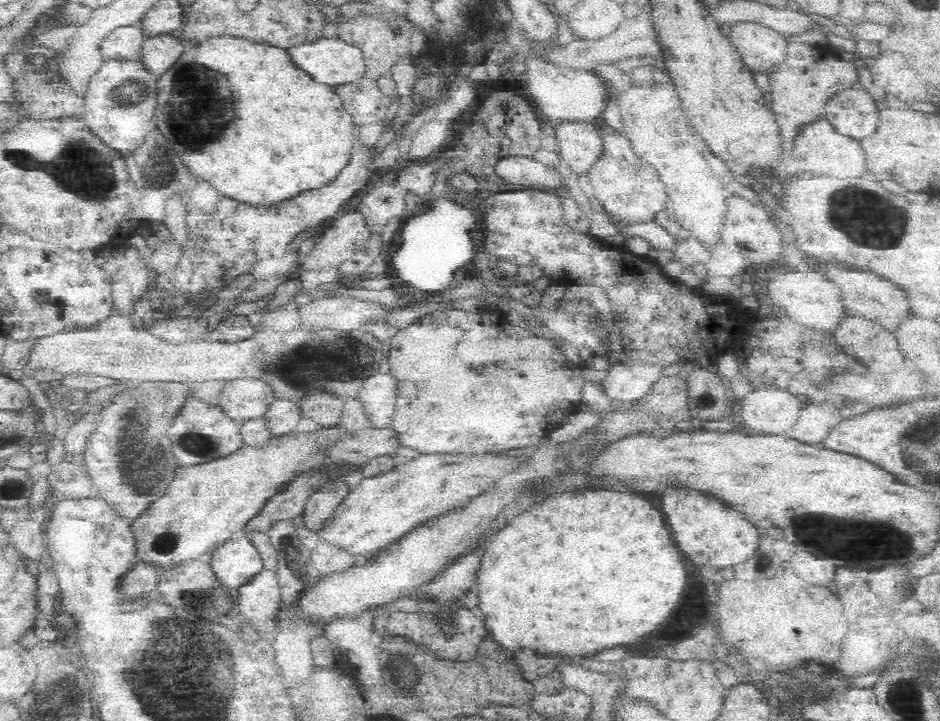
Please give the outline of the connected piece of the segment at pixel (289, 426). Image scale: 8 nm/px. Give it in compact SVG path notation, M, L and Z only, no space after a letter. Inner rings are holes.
M287 399L276 400L261 419L266 421L268 435L271 437L289 434L303 425L298 403Z

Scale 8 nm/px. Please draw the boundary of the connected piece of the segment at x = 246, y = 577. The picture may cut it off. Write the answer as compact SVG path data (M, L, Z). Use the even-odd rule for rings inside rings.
M237 537L220 544L210 557L210 568L232 594L263 571L263 558L252 539Z

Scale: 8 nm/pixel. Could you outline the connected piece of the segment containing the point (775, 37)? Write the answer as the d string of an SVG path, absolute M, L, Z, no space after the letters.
M742 21L729 27L727 35L744 64L761 83L787 60L790 42L778 31L756 22Z

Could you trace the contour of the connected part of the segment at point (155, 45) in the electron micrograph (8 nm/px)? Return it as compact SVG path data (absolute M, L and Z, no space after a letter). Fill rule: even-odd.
M177 35L146 39L142 45L139 62L157 79L168 72L187 51L182 42L177 40Z

